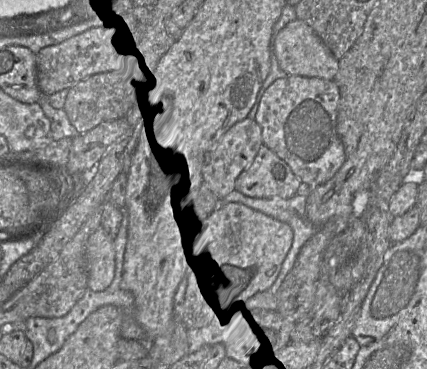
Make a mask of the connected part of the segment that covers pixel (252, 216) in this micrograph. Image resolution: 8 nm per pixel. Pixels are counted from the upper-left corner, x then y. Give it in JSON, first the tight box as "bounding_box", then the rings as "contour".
{"bounding_box":[196,202,293,310],"contour":[[[232,202],[221,205],[211,216],[211,218],[202,225],[202,233],[196,245],[197,270],[208,294],[216,303],[217,307],[223,310],[233,310],[243,303],[246,303],[253,297],[265,292],[276,280],[281,270],[282,262],[289,252],[293,242],[293,231],[291,227],[279,220],[276,220],[260,211],[254,210],[241,203]]]}

